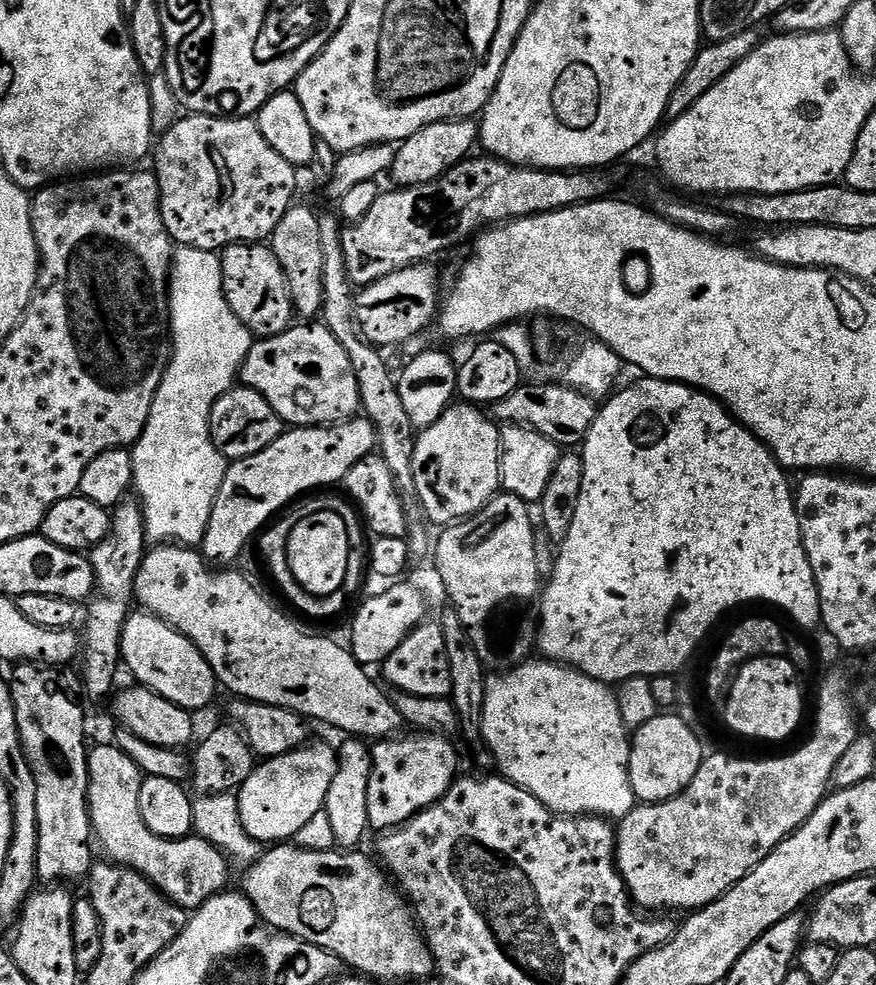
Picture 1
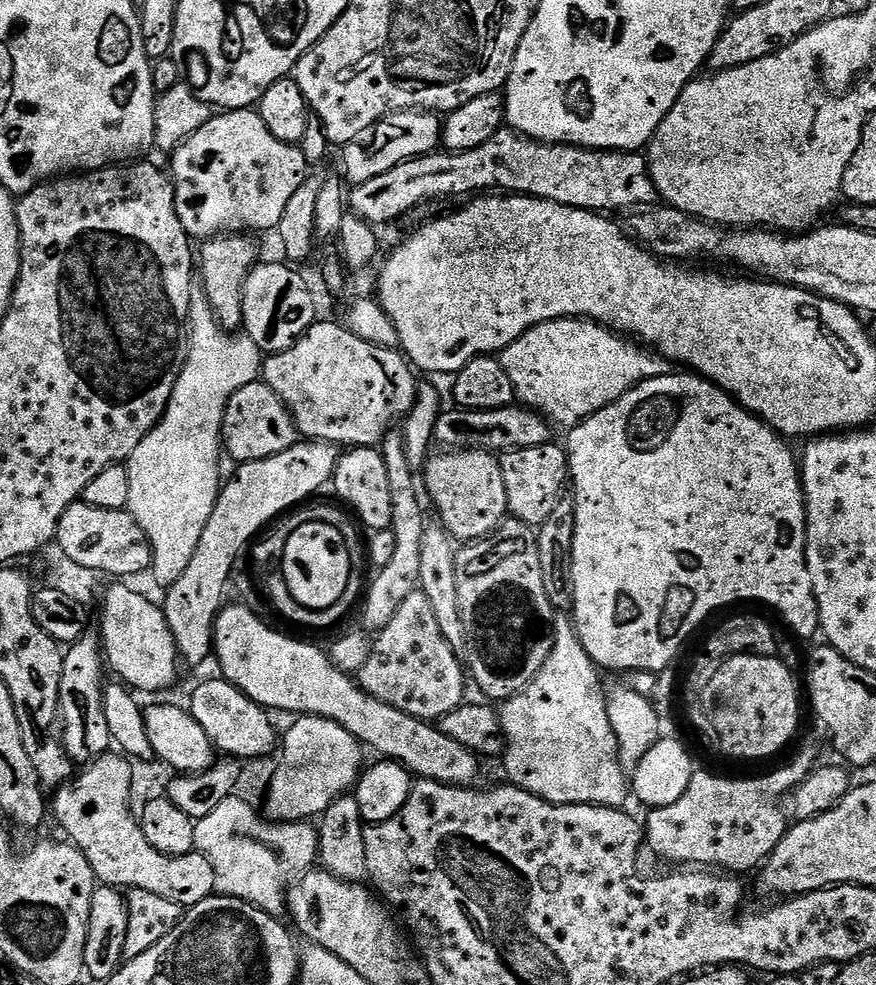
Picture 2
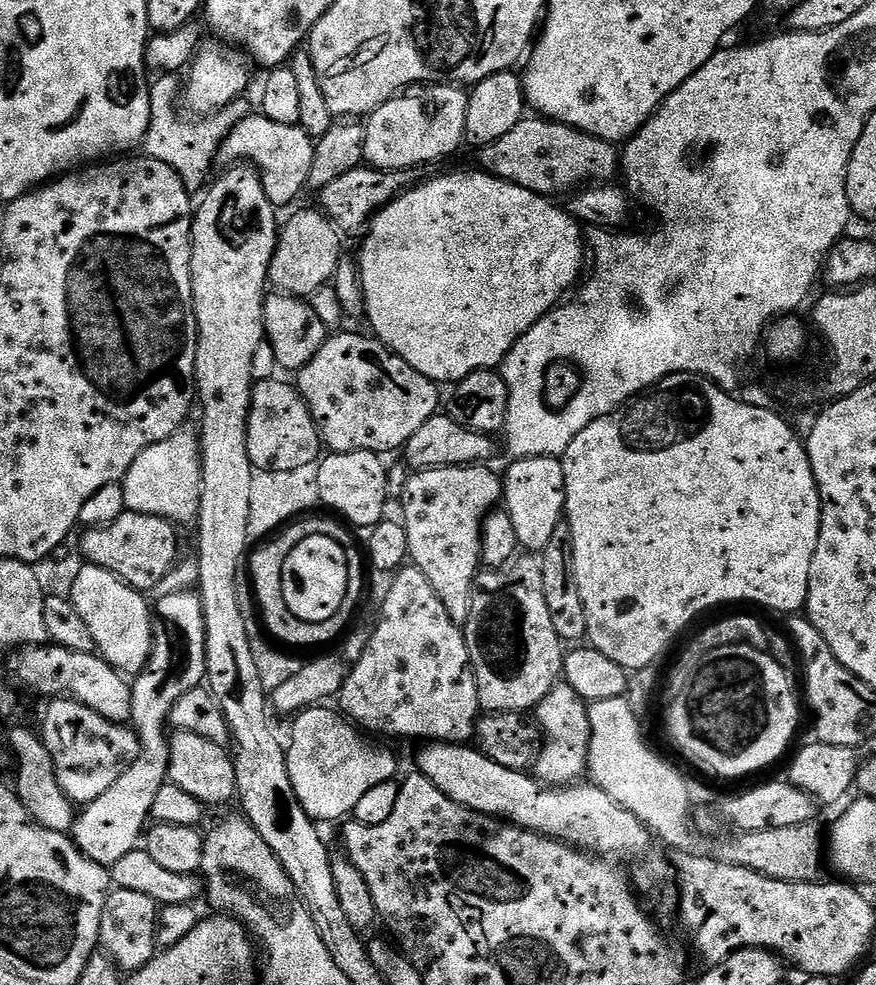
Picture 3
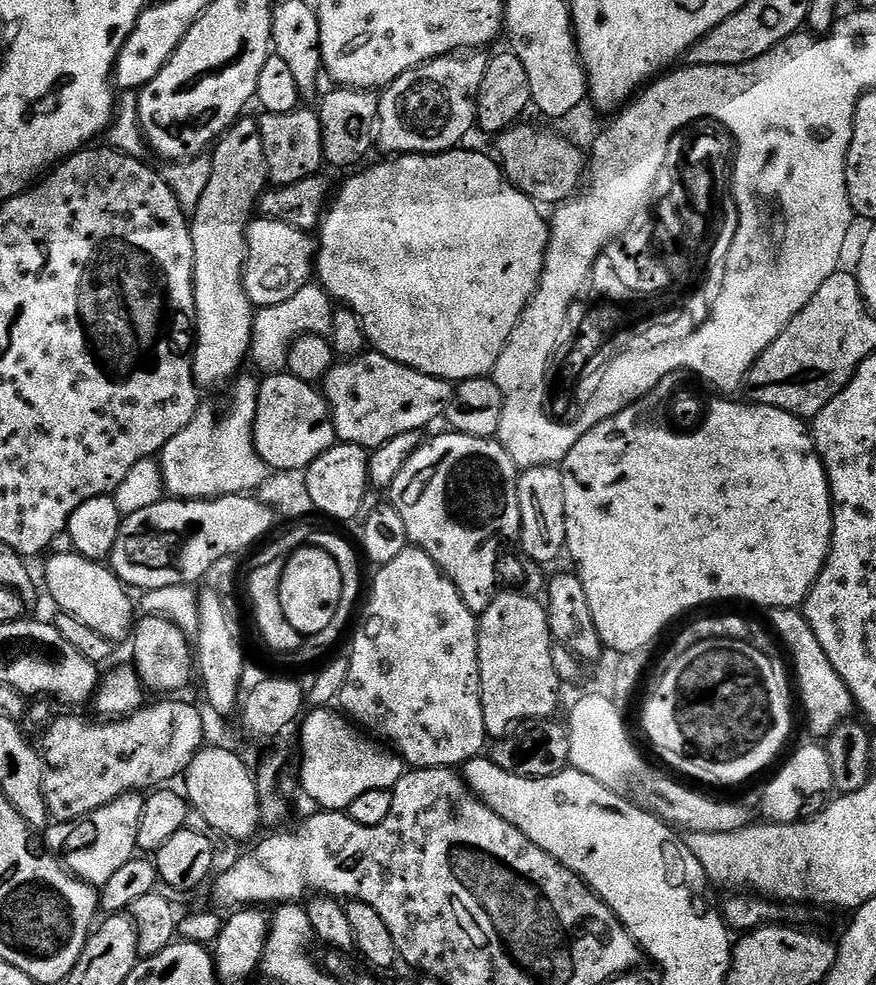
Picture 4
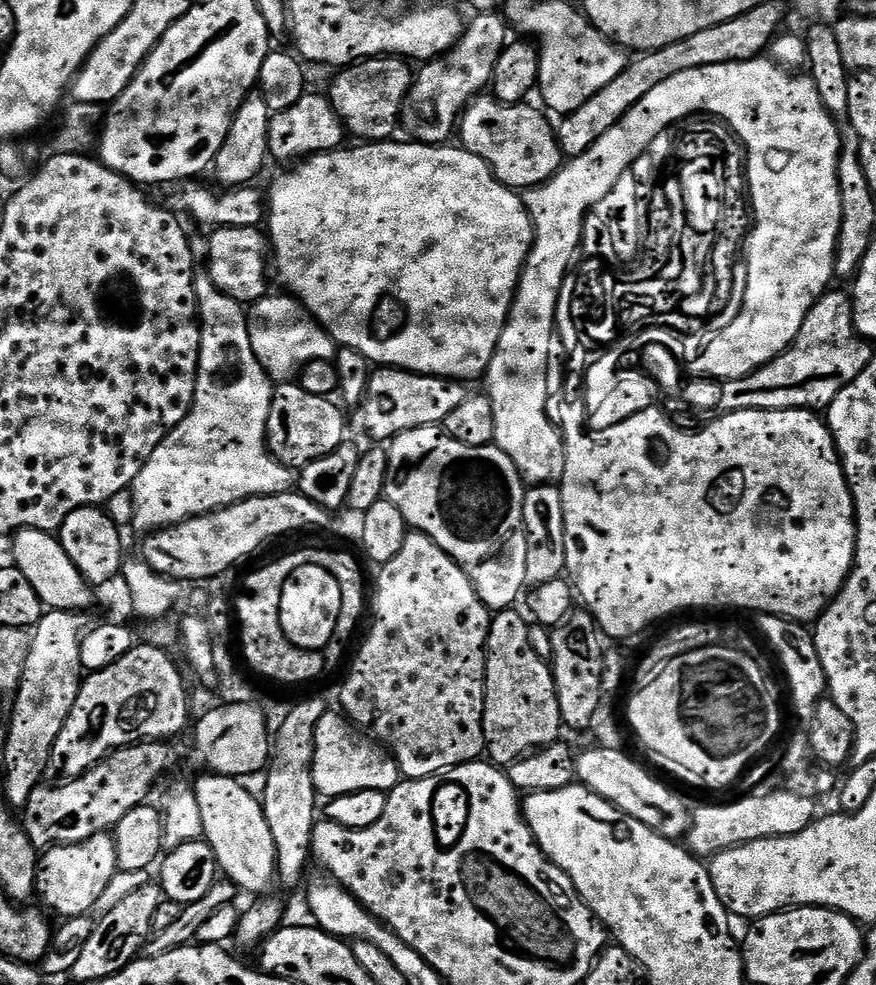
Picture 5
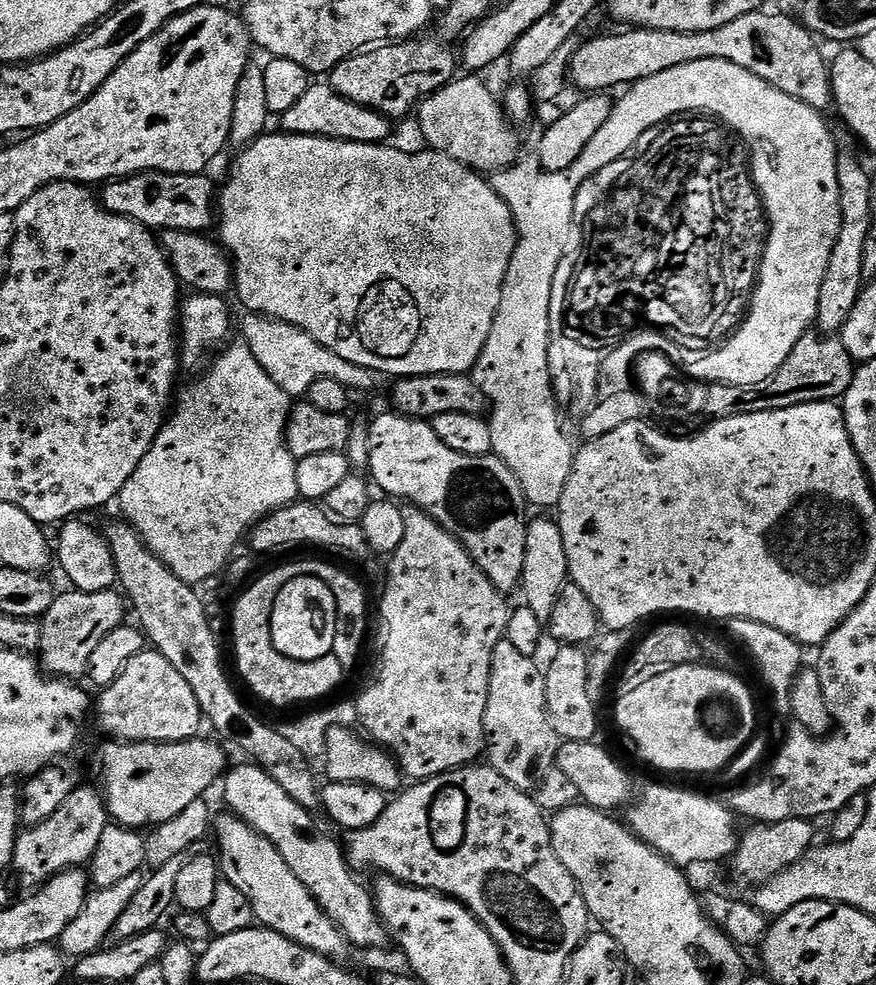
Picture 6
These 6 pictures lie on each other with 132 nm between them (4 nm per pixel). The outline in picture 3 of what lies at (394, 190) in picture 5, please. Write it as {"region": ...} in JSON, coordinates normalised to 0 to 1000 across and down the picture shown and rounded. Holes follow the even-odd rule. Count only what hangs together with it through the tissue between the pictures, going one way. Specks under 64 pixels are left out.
{"region":[[[542,174],[507,175],[485,187],[476,186],[467,190],[453,203],[446,203],[426,219],[425,226],[414,237],[416,249],[412,250],[411,262],[409,261],[412,290],[417,301],[418,325],[425,328],[424,336],[428,344],[441,350],[450,359],[454,359],[465,370],[473,372],[477,380],[499,388],[519,388],[551,374],[570,375],[581,355],[591,347],[591,343],[596,343],[596,339],[600,339],[623,318],[645,304],[644,296],[656,290],[658,283],[667,272],[669,240],[662,237],[663,228],[653,220],[652,215],[640,208],[639,212],[627,200],[615,199],[613,195],[606,195],[596,189],[587,189],[573,181],[563,179],[561,175]]]}

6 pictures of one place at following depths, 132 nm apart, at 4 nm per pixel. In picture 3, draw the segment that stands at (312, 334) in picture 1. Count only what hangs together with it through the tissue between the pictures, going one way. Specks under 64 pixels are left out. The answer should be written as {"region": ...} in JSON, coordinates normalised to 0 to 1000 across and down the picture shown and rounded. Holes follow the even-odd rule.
{"region":[[[385,336],[382,339],[376,340],[370,346],[369,351],[363,355],[363,359],[358,359],[358,363],[354,363],[354,368],[349,368],[349,372],[337,379],[336,390],[340,395],[342,403],[349,408],[349,412],[354,416],[354,420],[358,424],[361,435],[365,439],[365,446],[369,454],[376,460],[380,459],[427,459],[430,461],[439,461],[438,459],[447,459],[460,456],[463,449],[468,449],[468,445],[473,445],[473,440],[485,430],[491,428],[491,424],[499,421],[503,417],[502,414],[502,398],[499,387],[486,384],[482,380],[477,380],[477,376],[473,376],[473,372],[468,372],[454,359],[450,359],[433,345],[424,340],[410,341],[406,337]]]}

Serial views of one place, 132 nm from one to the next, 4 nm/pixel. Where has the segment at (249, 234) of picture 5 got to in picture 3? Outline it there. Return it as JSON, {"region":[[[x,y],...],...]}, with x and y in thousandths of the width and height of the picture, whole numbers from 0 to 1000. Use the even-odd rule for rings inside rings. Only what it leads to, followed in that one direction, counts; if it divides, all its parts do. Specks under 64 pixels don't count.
{"region":[[[352,211],[333,218],[318,232],[313,262],[306,275],[307,287],[328,299],[344,303],[355,301],[362,293],[380,285],[393,260],[390,246],[392,239],[363,211]]]}

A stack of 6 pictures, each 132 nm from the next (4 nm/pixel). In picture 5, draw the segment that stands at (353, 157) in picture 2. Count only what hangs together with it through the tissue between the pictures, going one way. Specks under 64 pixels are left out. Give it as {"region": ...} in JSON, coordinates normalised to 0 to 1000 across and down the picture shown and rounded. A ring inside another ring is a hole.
{"region":[[[553,10],[533,21],[524,43],[506,57],[490,61],[481,73],[474,74],[466,94],[457,108],[455,129],[467,134],[471,143],[506,147],[511,137],[519,135],[523,123],[540,101],[561,86],[564,67],[581,44],[582,25],[566,10]]]}

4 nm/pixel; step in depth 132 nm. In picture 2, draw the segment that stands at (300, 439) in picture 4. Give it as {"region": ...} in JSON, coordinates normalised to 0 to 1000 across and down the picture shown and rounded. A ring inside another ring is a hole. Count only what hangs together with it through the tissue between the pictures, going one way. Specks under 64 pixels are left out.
{"region":[[[285,388],[276,392],[263,404],[258,412],[258,420],[251,438],[253,455],[269,466],[271,472],[284,471],[299,465],[308,465],[313,461],[322,461],[322,457],[331,457],[340,449],[338,429],[331,416],[300,388]]]}

